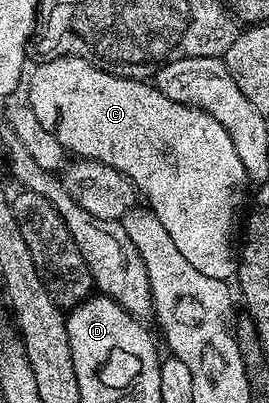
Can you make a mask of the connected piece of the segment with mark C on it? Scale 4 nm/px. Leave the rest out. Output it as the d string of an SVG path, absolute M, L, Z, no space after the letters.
M60 56L58 60L47 60L36 66L38 68L33 73L30 71L27 76L27 84L29 80L27 103L35 114L35 118L39 118L39 122L43 122L47 131L53 132L55 138L65 148L66 153L83 160L102 160L115 171L122 172L143 197L149 211L155 214L155 218L159 218L159 222L163 222L163 230L167 230L167 234L171 234L171 242L175 242L175 250L179 250L179 254L183 254L183 258L187 258L187 262L191 262L191 266L195 266L195 270L199 270L199 274L207 274L207 278L232 281L237 275L239 259L239 252L235 244L233 248L233 227L237 224L237 211L240 210L241 203L244 200L246 203L247 200L247 192L245 196L247 177L243 164L239 162L239 154L235 154L235 146L232 145L227 130L223 130L223 126L219 126L219 122L215 122L215 118L211 118L209 112L202 112L200 108L191 108L188 104L180 104L167 98L167 94L160 92L152 83L145 80L124 80L121 76L107 74L94 64L87 63L83 58Z

